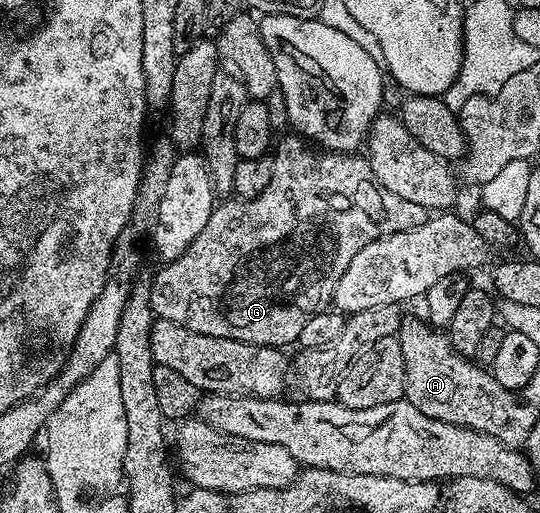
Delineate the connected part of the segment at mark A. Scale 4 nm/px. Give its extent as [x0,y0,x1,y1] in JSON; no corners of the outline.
[398,315,513,433]

